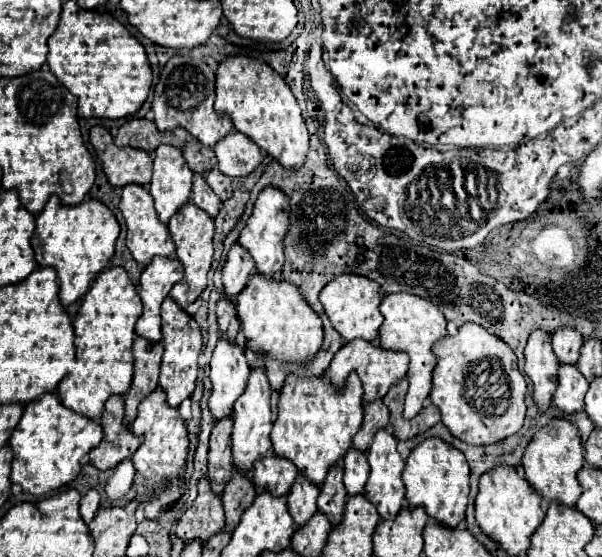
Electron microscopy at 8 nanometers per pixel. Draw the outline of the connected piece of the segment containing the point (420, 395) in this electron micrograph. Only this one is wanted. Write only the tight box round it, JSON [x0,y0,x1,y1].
[380,294,446,420]

